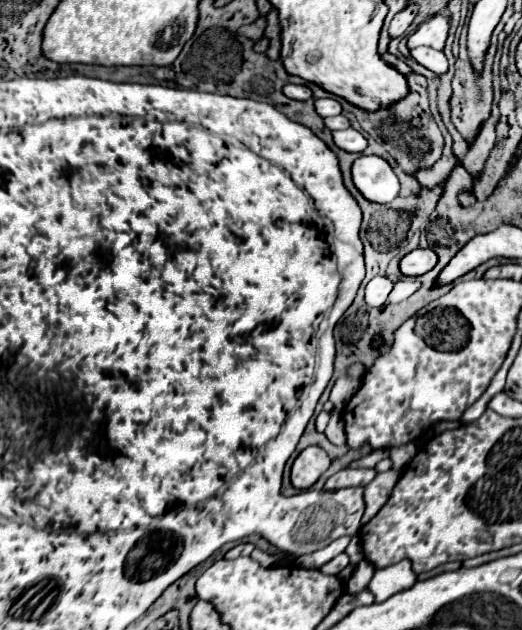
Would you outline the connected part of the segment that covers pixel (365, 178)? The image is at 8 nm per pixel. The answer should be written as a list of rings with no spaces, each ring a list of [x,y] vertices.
[[[358,157],[352,165],[352,179],[358,191],[374,203],[390,203],[400,193],[400,181],[382,157]]]

